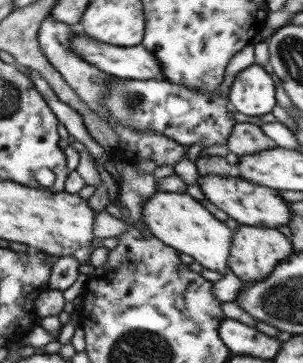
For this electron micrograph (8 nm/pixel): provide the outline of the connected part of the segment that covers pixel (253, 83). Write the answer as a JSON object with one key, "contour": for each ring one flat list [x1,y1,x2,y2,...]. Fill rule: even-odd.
{"contour":[[252,65,240,71,229,92,233,109,248,117,262,117,276,106,274,80,263,66]]}

